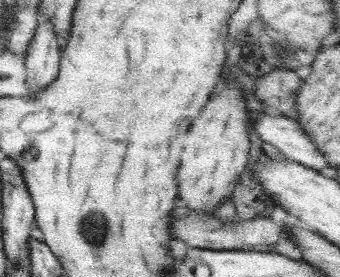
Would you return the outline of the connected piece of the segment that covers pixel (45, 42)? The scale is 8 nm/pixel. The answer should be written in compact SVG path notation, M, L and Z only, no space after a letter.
M39 16L33 36L24 53L26 92L33 94L51 84L58 73L60 43L44 16Z

